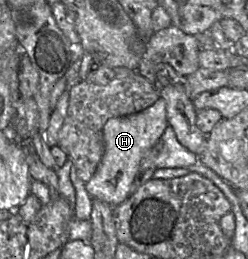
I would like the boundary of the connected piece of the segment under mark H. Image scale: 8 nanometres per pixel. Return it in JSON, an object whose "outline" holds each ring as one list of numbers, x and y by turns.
{"outline":[[161,97,139,113,109,119,103,127,104,154,101,162,92,178,85,183,92,199,102,200,113,207,122,204,132,192,142,160,160,140,167,126,166,104]]}

